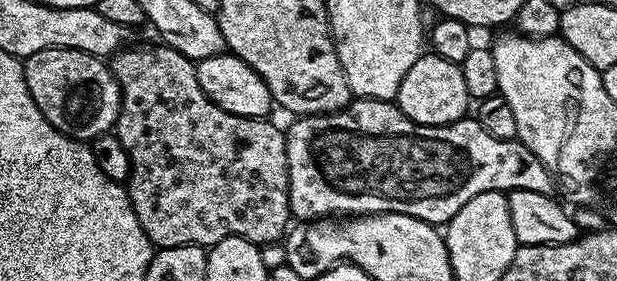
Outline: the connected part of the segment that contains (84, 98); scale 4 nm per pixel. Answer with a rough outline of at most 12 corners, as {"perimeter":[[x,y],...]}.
{"perimeter":[[25,58],[28,91],[56,131],[92,143],[122,92],[103,58]]}

